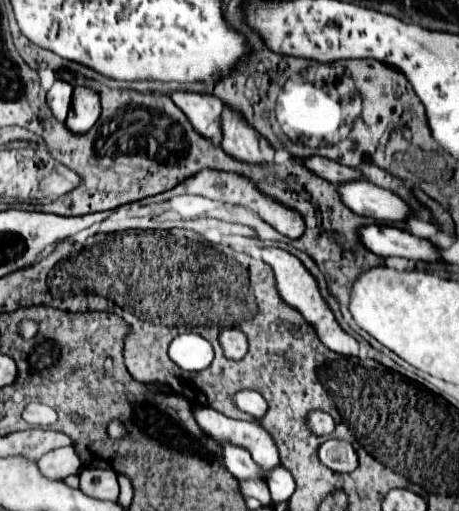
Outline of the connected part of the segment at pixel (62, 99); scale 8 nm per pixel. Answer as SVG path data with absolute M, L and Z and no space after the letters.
M56 81L46 95L48 107L50 107L54 119L60 123L66 119L66 113L70 109L70 97L72 97L72 85L64 83L64 81Z

